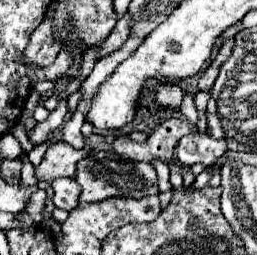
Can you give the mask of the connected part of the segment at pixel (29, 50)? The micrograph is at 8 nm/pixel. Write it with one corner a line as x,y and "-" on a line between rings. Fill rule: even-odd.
45,19
39,29
31,35
29,45
24,50
22,62
33,68
44,68
55,61
57,53
61,49
61,43
53,39
53,27
51,21

